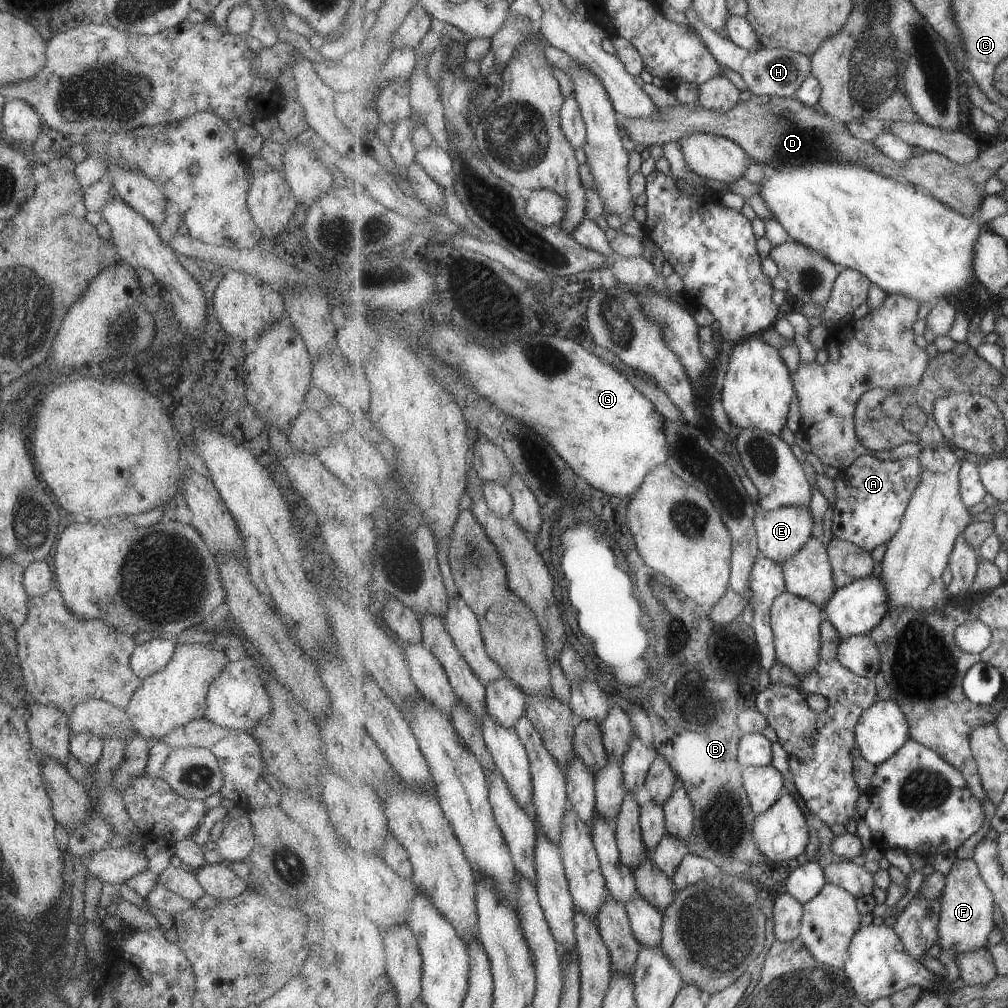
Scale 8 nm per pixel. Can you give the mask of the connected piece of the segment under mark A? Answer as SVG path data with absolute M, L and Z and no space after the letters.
M861 456L860 460L853 462L847 470L838 471L835 478L837 486L837 502L834 504L831 531L835 537L858 544L863 550L875 550L881 544L888 544L896 536L901 528L908 512L908 506L913 494L917 492L917 486L921 482L920 456L908 456L903 460L884 461L874 456Z

